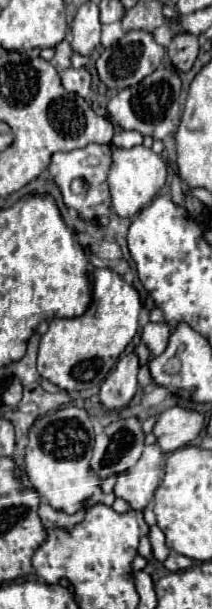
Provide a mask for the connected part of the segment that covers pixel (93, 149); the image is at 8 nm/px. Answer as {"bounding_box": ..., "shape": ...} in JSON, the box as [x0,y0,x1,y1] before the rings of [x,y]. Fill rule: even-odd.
{"bounding_box":[48,144,110,224],"shape":[[[92,144],[92,146],[86,146],[84,150],[54,154],[48,170],[52,174],[52,180],[58,184],[60,192],[64,196],[64,204],[68,208],[74,208],[86,220],[96,220],[96,222],[104,224],[104,222],[108,222],[108,214],[110,214],[110,192],[108,192],[108,182],[106,182],[108,166],[110,166],[110,146]],[[90,154],[100,158],[98,166],[82,164],[82,160]]]}

